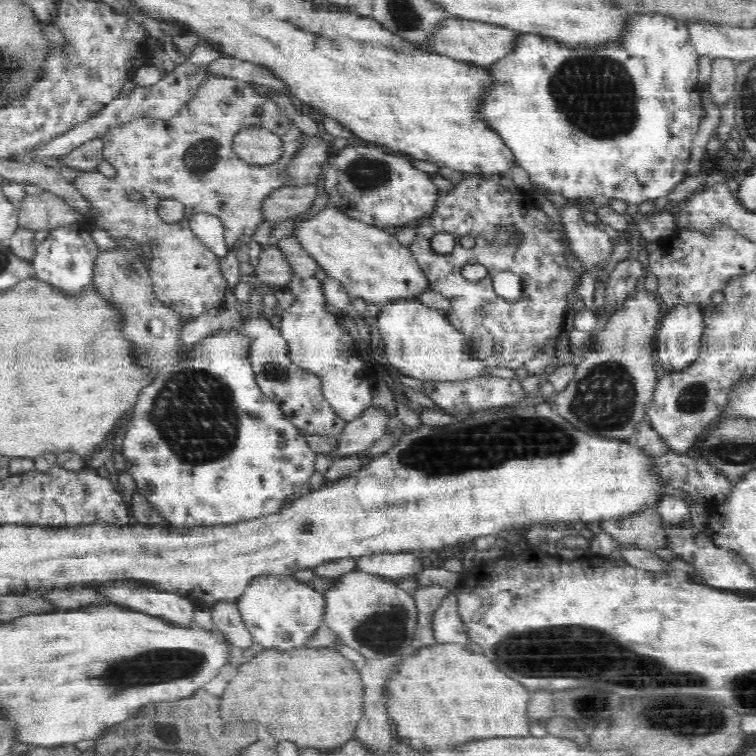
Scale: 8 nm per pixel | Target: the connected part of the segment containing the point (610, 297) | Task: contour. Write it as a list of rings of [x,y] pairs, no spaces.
[[[625,258],[620,260],[609,276],[609,286],[605,290],[606,303],[618,306],[630,295],[633,295],[640,282],[646,275],[648,266],[640,260]]]

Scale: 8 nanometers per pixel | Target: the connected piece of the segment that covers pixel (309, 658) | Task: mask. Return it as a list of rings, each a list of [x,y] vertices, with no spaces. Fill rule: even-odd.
[[[304,645],[292,650],[292,652],[276,652],[274,649],[266,650],[263,648],[262,652],[258,652],[252,660],[244,662],[242,666],[238,666],[236,676],[230,680],[226,692],[222,694],[222,708],[224,708],[226,712],[230,712],[230,714],[224,714],[224,716],[234,716],[234,720],[256,720],[256,722],[262,722],[262,724],[266,724],[266,726],[272,730],[272,734],[274,734],[276,738],[280,738],[280,740],[292,740],[292,742],[296,742],[296,744],[302,748],[310,747],[322,751],[329,751],[344,746],[347,742],[355,738],[354,730],[356,730],[358,723],[365,715],[363,707],[363,702],[365,701],[365,686],[362,680],[360,680],[360,672],[358,672],[361,664],[356,664],[333,647],[316,650],[316,648],[312,646]]]

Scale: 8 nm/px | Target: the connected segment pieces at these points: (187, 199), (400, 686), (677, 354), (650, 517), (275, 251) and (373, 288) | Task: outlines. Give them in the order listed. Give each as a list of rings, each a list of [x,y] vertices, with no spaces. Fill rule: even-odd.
[[[211,74],[197,95],[185,107],[176,109],[167,120],[134,119],[134,122],[110,130],[101,139],[103,158],[116,167],[118,174],[110,178],[94,169],[69,175],[75,190],[90,203],[85,219],[96,222],[98,229],[104,230],[117,243],[130,241],[150,246],[152,259],[148,270],[154,294],[162,304],[180,310],[185,315],[186,322],[204,310],[218,306],[227,292],[226,278],[220,269],[222,256],[216,254],[191,229],[189,222],[195,214],[217,216],[223,222],[224,242],[228,248],[231,250],[238,240],[246,245],[248,236],[254,232],[256,224],[263,218],[265,200],[283,186],[282,177],[278,172],[284,170],[284,164],[288,164],[288,160],[294,156],[298,148],[298,131],[288,123],[288,119],[280,113],[280,108],[269,96],[254,93],[254,89],[245,81]],[[256,106],[262,107],[261,115],[254,114],[253,109]],[[252,127],[266,128],[280,137],[282,156],[278,160],[259,165],[246,162],[236,154],[233,138],[242,129]],[[126,191],[142,192],[144,201],[131,201]],[[165,198],[178,199],[184,204],[185,215],[181,221],[169,224],[160,218],[156,208],[159,200]]]
[[[436,643],[418,649],[414,656],[406,657],[400,664],[398,674],[392,676],[387,689],[390,695],[388,714],[397,724],[397,732],[428,750],[448,744],[458,746],[464,742],[481,741],[484,738],[530,735],[532,719],[529,717],[529,702],[535,690],[508,678],[484,654],[476,654],[458,643]]]
[[[676,302],[672,308],[667,308],[664,312],[655,342],[657,364],[660,367],[665,367],[665,370],[683,368],[701,356],[701,342],[705,329],[704,308],[705,304],[702,302]]]
[[[656,508],[645,510],[644,513],[637,514],[637,517],[624,518],[621,521],[603,522],[603,530],[610,533],[611,536],[622,546],[630,546],[649,551],[656,548],[665,548],[669,546],[668,527],[662,523],[662,518]]]
[[[270,246],[260,254],[254,271],[260,282],[278,288],[284,288],[294,275],[283,252],[276,246]]]
[[[328,204],[325,209],[319,211],[312,219],[296,222],[295,235],[301,238],[302,246],[310,251],[310,254],[323,267],[327,276],[332,276],[343,284],[349,298],[364,299],[367,303],[385,307],[398,301],[418,301],[424,294],[432,291],[432,282],[429,275],[422,270],[417,255],[413,250],[398,240],[397,235],[392,235],[382,227],[372,226],[350,218],[334,205]]]

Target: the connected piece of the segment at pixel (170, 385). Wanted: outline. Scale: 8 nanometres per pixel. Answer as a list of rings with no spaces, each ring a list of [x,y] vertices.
[[[216,333],[197,342],[189,356],[182,363],[160,370],[156,380],[146,389],[137,403],[131,409],[126,432],[122,436],[122,456],[125,460],[125,472],[130,473],[136,482],[136,490],[149,498],[149,501],[159,508],[162,517],[171,526],[202,526],[202,524],[230,525],[241,521],[251,520],[261,515],[278,512],[284,504],[308,493],[310,476],[314,474],[316,453],[312,451],[306,437],[285,418],[282,410],[272,404],[262,394],[258,383],[255,382],[254,371],[247,356],[247,338],[243,333]]]

